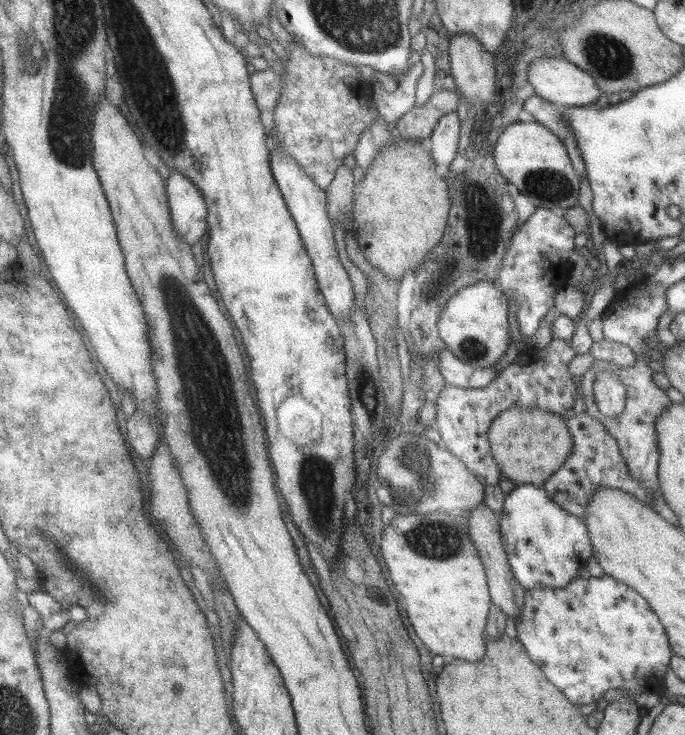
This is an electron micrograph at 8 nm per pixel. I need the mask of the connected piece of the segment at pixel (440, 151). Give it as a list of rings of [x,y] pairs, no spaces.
[[[459,111],[445,113],[433,136],[431,136],[431,156],[438,166],[450,167],[456,160],[461,137],[461,120]]]

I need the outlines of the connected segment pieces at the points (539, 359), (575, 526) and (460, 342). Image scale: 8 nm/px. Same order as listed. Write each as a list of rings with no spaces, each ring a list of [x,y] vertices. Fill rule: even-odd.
[[[551,339],[544,349],[538,349],[537,352],[531,352],[531,354],[523,354],[521,356],[521,367],[519,367],[519,358],[517,358],[517,362],[512,362],[501,370],[495,380],[485,388],[445,386],[441,391],[441,396],[439,396],[439,402],[437,402],[437,425],[444,447],[449,449],[459,460],[463,460],[469,472],[472,472],[485,485],[498,485],[502,470],[493,456],[492,444],[489,440],[488,434],[492,424],[502,412],[513,408],[537,407],[545,412],[569,415],[574,401],[578,398],[578,392],[575,392],[577,386],[573,384],[573,376],[568,373],[568,362],[575,355],[573,349],[568,345],[568,340]]]
[[[515,486],[505,496],[499,519],[510,565],[527,591],[545,587],[565,588],[592,556],[587,524],[581,517],[565,512],[555,504],[545,494],[543,486]]]
[[[493,281],[478,282],[460,290],[449,300],[438,322],[446,346],[463,362],[475,368],[493,368],[509,350],[509,297],[495,288]]]

